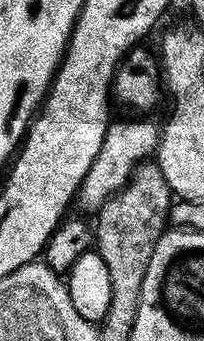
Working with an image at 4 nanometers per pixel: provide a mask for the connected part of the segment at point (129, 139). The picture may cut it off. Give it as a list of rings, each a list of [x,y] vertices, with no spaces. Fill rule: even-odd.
[[[131,117],[135,119],[123,119],[112,122],[105,133],[105,141],[101,145],[101,153],[97,153],[97,161],[89,165],[89,173],[85,173],[85,181],[81,181],[77,196],[77,207],[83,211],[98,212],[101,205],[110,195],[116,193],[131,179],[132,173],[140,163],[150,160],[156,154],[159,145],[160,128],[155,127],[151,119],[139,119],[143,117]]]

